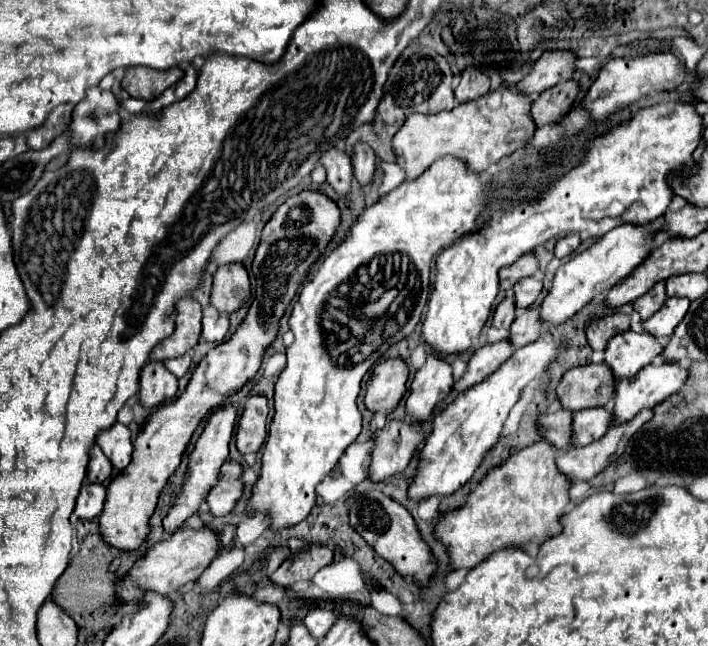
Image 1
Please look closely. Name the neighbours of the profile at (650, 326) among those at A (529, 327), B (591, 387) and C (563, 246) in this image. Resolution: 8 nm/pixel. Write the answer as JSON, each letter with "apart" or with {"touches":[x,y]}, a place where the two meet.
{"A":"apart","B":"apart","C":"apart"}

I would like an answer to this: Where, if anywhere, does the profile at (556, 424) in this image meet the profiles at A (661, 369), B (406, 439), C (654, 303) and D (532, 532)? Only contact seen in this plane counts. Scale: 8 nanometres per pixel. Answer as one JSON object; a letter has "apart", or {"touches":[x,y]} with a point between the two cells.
{"A":"apart","B":"apart","C":"apart","D":{"touches":[551,443]}}

